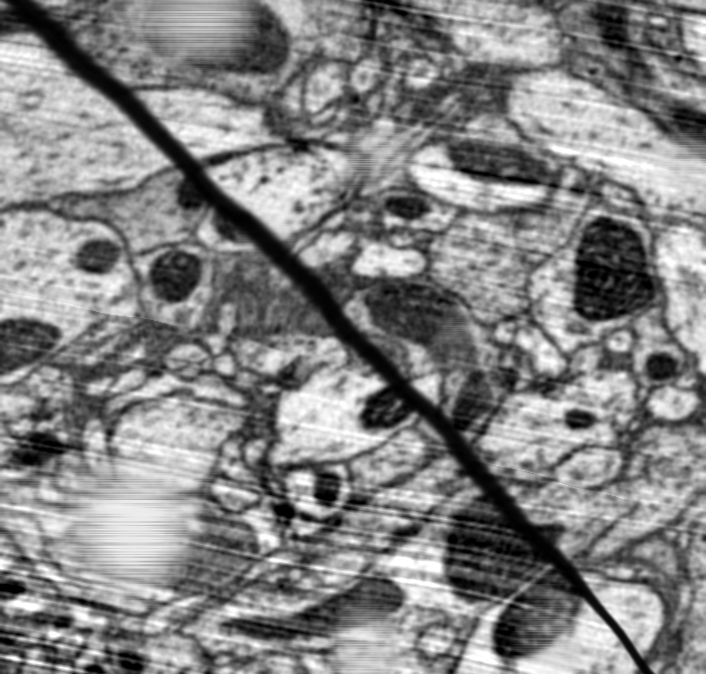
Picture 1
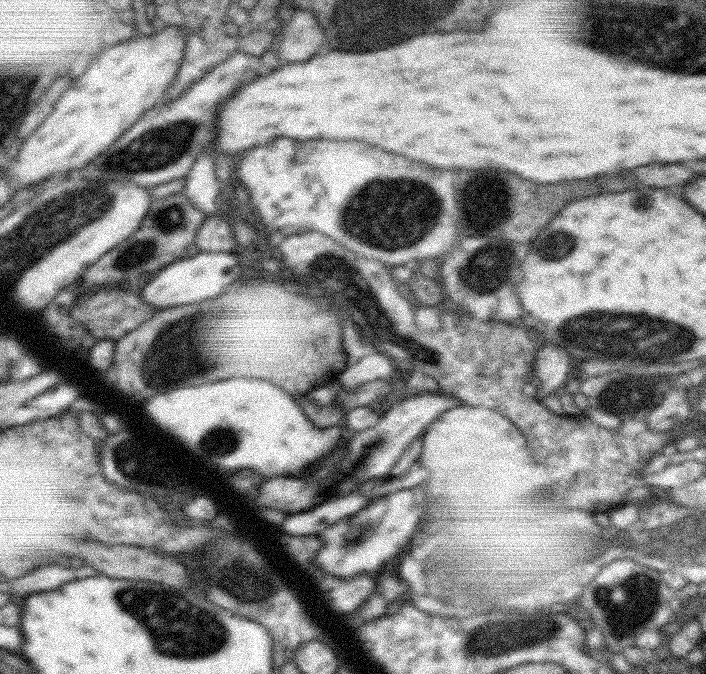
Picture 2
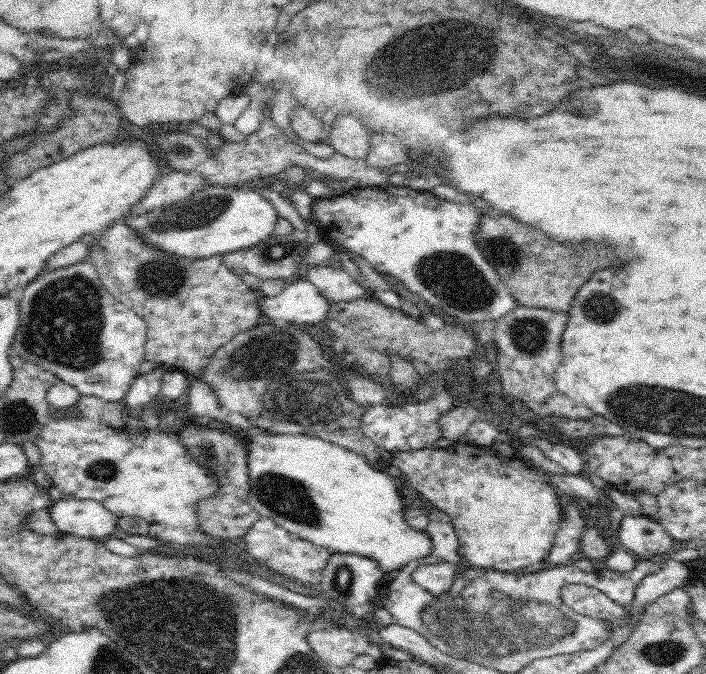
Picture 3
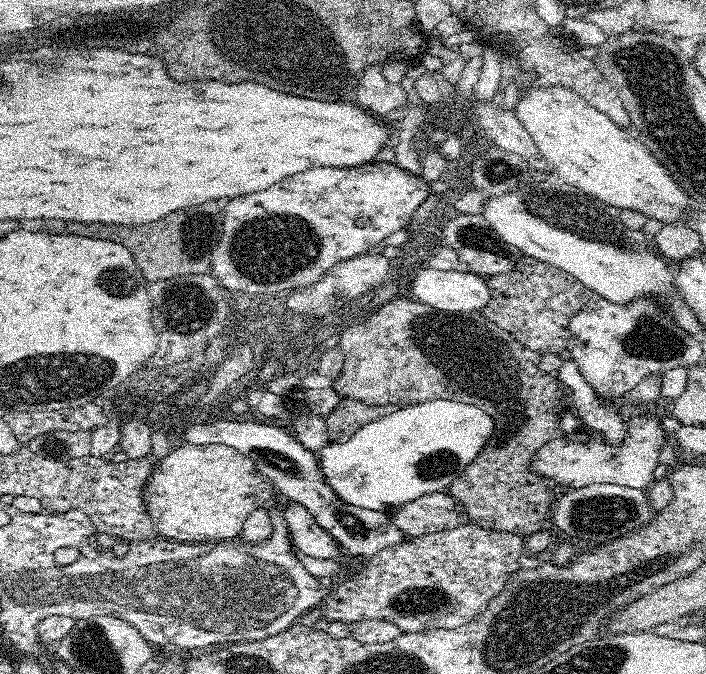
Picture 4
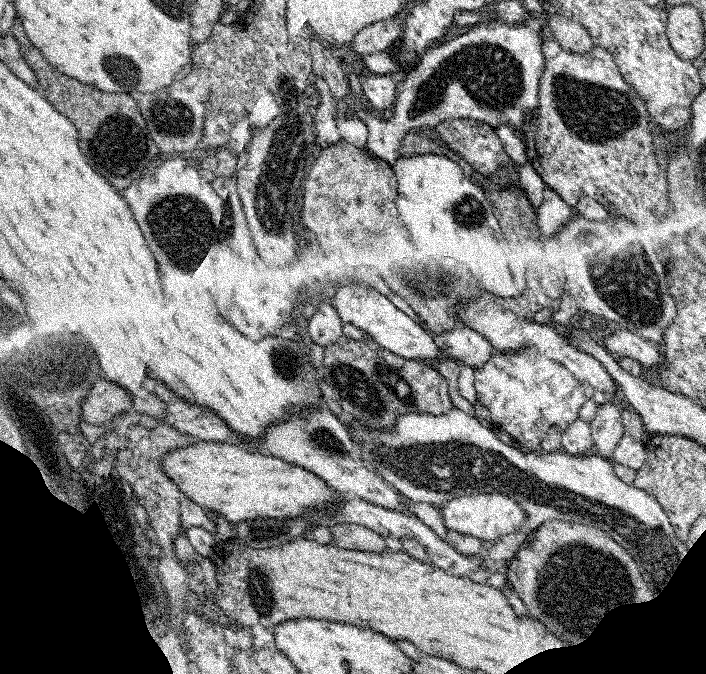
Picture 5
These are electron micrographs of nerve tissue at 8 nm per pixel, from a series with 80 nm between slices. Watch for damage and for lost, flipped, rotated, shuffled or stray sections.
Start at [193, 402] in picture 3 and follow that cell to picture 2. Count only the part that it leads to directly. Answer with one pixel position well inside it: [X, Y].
[239, 421]

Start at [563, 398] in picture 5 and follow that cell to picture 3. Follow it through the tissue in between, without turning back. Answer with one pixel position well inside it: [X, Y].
[70, 325]

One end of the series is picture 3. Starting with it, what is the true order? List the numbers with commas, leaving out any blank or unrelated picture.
3, 1, 4, 2, 5

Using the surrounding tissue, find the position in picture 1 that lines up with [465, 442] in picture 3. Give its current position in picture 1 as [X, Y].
[201, 365]

